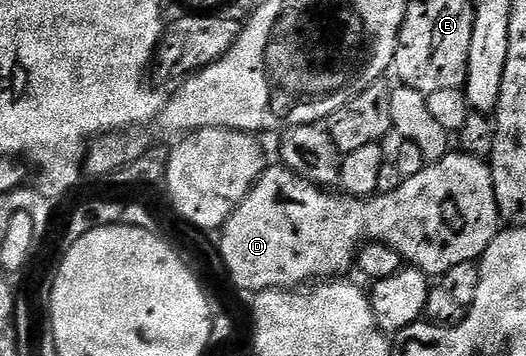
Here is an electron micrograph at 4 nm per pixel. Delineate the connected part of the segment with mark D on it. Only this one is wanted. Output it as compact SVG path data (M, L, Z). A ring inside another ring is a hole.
M450 152L445 155L442 162L428 163L423 172L419 172L419 176L411 176L404 179L399 188L395 188L395 192L390 194L377 194L371 198L351 198L341 192L330 192L328 189L322 188L308 182L305 178L300 178L298 174L293 173L292 170L284 168L266 169L262 174L260 181L253 187L252 193L245 199L244 202L238 206L236 212L233 214L235 221L232 224L225 226L226 240L225 250L219 254L220 261L228 267L233 268L234 274L237 276L241 285L249 287L263 287L263 286L279 286L289 285L289 283L298 282L304 287L309 284L312 278L321 278L317 280L337 280L345 274L349 269L353 270L357 261L358 254L361 253L362 246L370 242L382 242L385 246L395 248L395 252L399 252L399 256L412 269L421 270L424 274L430 276L444 276L447 272L451 272L455 268L459 268L468 262L476 263L484 254L489 245L492 244L494 238L499 233L499 227L502 225L501 213L497 207L495 200L495 188L493 187L493 174L489 171L488 161L484 158L476 158L470 154L463 154L460 152Z

